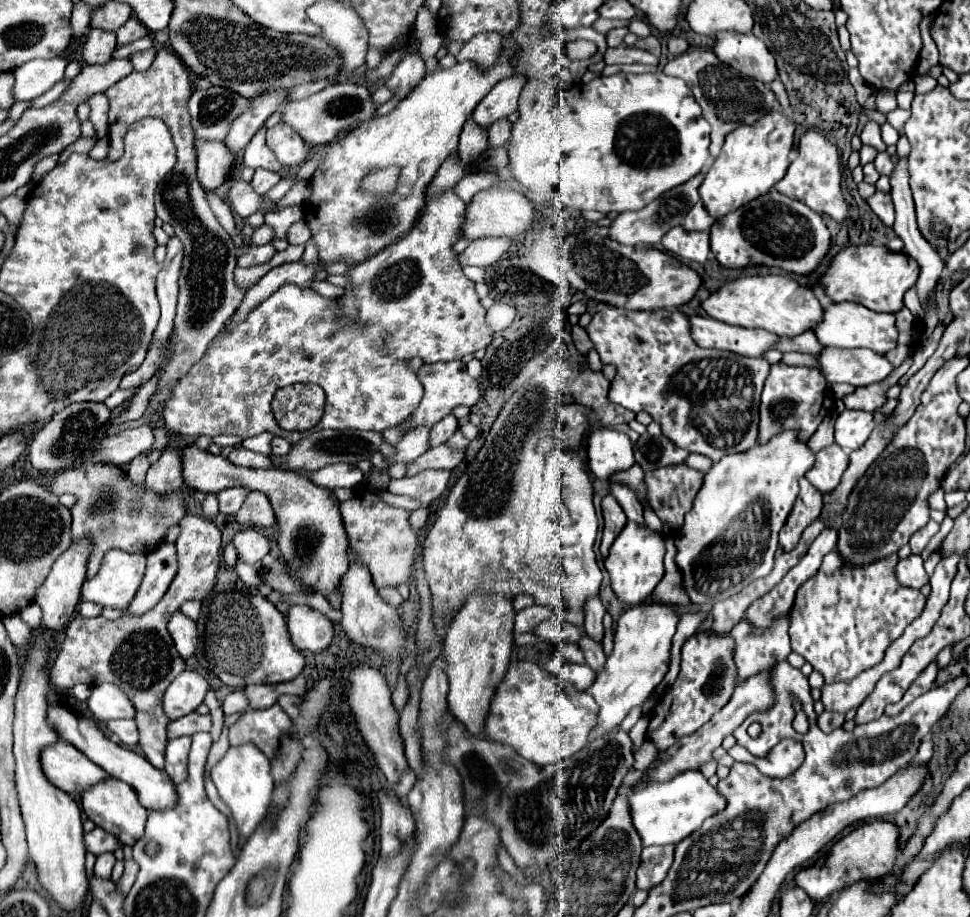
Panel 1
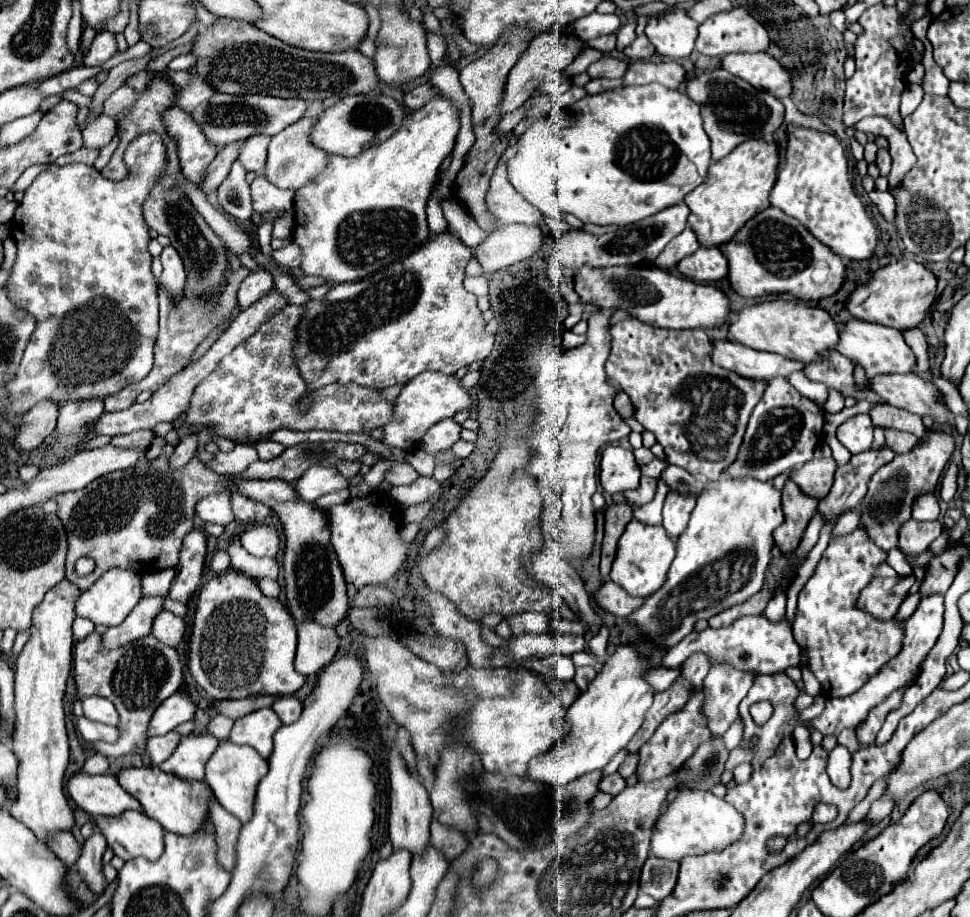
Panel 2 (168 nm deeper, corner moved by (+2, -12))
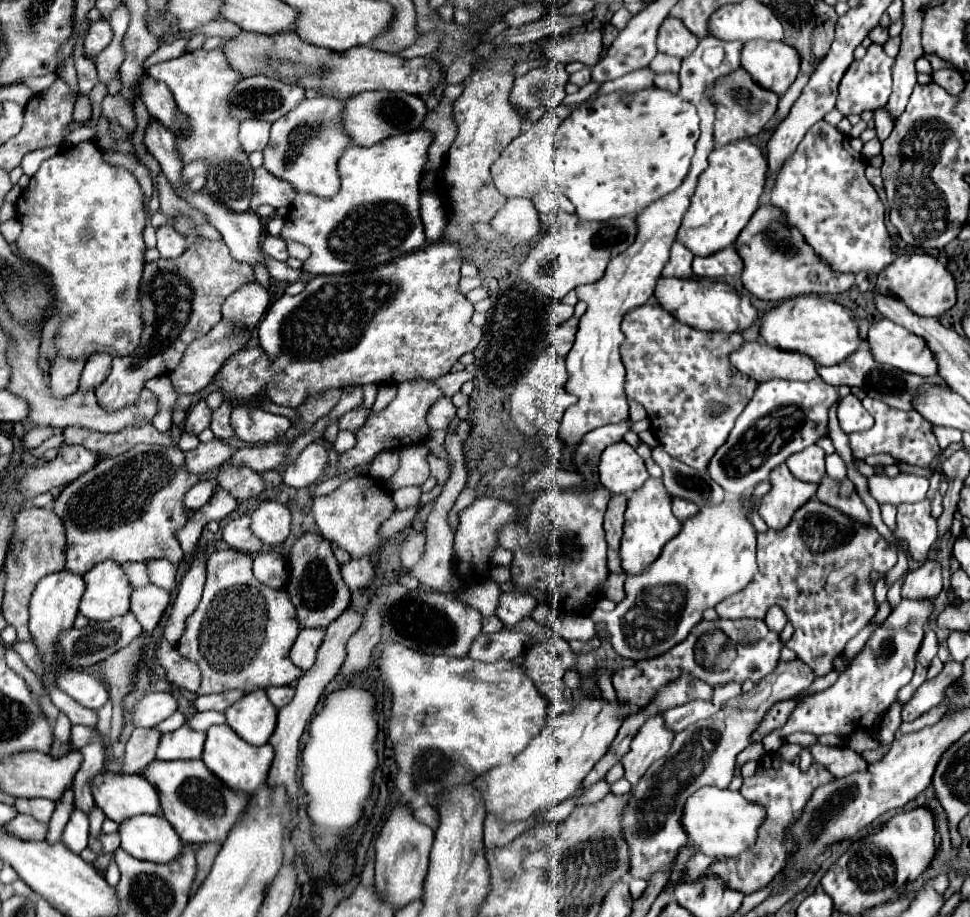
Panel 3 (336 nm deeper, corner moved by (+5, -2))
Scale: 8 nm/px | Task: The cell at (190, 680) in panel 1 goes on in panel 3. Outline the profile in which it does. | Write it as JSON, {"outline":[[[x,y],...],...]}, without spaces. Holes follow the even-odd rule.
{"outline":[[[147,693],[133,707],[133,725],[135,727],[155,727],[165,721],[171,713],[177,711],[177,701],[169,693]]]}

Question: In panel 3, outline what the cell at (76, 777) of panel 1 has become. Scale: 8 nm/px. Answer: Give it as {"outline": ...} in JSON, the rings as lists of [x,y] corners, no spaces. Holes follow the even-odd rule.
{"outline":[[[101,773],[93,781],[93,797],[115,823],[123,823],[135,815],[161,815],[155,787],[139,775]]]}

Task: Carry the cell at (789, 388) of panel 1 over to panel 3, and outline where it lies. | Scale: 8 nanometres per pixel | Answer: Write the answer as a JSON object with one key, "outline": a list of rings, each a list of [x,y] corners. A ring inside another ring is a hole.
{"outline":[[[773,379],[773,383],[759,383],[753,399],[747,403],[743,413],[739,415],[729,439],[711,457],[707,465],[707,473],[725,489],[727,497],[741,497],[761,481],[767,481],[769,471],[785,463],[789,455],[803,451],[805,447],[817,443],[821,437],[829,437],[829,409],[837,401],[839,401],[837,389],[825,383],[823,379],[815,379],[813,383],[785,381],[785,379]]]}

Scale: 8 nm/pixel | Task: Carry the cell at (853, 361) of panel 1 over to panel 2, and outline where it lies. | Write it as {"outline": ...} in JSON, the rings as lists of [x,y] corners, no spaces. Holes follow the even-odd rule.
{"outline":[[[916,373],[876,375],[868,379],[868,389],[880,395],[888,405],[902,407],[910,413],[930,413],[938,425],[948,421],[948,409],[938,403],[938,389],[922,381]]]}

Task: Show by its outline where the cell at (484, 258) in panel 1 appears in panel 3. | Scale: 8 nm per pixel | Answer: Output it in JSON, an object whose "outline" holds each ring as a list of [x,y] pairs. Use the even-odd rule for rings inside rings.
{"outline":[[[513,197],[491,221],[493,229],[513,245],[533,239],[539,233],[539,213],[531,199]]]}

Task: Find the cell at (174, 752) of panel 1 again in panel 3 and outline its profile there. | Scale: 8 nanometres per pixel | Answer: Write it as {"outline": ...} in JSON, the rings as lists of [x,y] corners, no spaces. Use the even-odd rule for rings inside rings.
{"outline":[[[187,725],[173,733],[161,735],[157,747],[157,759],[173,761],[173,759],[199,759],[203,753],[205,735],[199,731],[191,731]]]}

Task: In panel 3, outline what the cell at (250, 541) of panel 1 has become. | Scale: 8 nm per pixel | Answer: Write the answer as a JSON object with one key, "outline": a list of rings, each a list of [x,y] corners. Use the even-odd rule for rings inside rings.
{"outline":[[[265,501],[251,515],[251,529],[265,545],[279,545],[291,531],[291,511],[277,503]]]}

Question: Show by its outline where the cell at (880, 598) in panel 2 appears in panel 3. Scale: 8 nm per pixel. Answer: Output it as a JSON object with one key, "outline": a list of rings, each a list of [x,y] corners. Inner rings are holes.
{"outline":[[[817,497],[799,507],[783,529],[757,531],[757,573],[745,589],[729,599],[723,599],[715,611],[725,619],[763,619],[773,605],[779,605],[793,625],[793,637],[787,647],[805,659],[817,675],[827,675],[833,669],[835,657],[839,657],[849,639],[853,639],[877,613],[873,599],[873,583],[869,583],[869,571],[881,571],[885,575],[897,563],[897,547],[887,543],[873,525],[853,521],[845,513],[821,503]]]}

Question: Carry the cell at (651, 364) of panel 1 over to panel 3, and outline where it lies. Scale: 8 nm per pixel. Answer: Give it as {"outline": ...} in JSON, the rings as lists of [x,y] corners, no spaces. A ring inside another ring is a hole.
{"outline":[[[641,305],[629,311],[621,323],[621,329],[625,333],[621,357],[627,371],[625,373],[627,399],[633,399],[645,407],[653,433],[659,439],[665,453],[669,453],[673,459],[693,469],[705,469],[717,447],[721,447],[729,437],[735,419],[741,415],[741,411],[745,409],[745,405],[749,403],[749,399],[757,389],[757,383],[753,383],[753,379],[745,379],[745,375],[741,375],[741,371],[737,371],[729,361],[729,355],[737,351],[745,343],[745,339],[741,337],[741,333],[725,335],[725,333],[697,331],[677,321],[671,313],[667,313],[659,305]]]}

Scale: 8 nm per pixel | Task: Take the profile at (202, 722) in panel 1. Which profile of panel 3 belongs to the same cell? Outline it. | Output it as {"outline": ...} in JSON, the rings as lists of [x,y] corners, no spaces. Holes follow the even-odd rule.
{"outline":[[[135,729],[131,739],[127,741],[127,755],[125,765],[121,767],[121,773],[129,775],[141,775],[145,767],[155,761],[155,749],[159,743],[161,733],[155,729]]]}

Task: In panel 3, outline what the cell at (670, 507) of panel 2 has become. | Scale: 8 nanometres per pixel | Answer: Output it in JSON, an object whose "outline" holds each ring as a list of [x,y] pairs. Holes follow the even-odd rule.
{"outline":[[[673,497],[673,513],[675,513],[675,517],[677,517],[679,521],[685,521],[685,519],[689,519],[691,515],[697,515],[697,513],[699,513],[699,507],[697,507],[695,503],[685,501],[685,499]]]}

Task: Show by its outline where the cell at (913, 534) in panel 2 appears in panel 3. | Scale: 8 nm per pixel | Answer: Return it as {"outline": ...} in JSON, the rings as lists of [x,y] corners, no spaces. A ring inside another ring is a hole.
{"outline":[[[929,501],[897,505],[897,529],[893,535],[907,543],[911,561],[927,561],[929,549],[937,539],[937,523],[931,517]]]}

